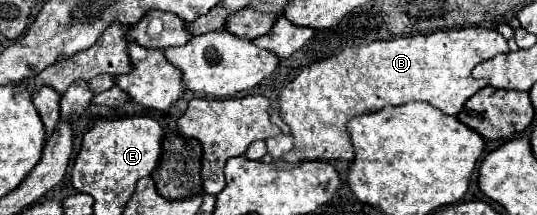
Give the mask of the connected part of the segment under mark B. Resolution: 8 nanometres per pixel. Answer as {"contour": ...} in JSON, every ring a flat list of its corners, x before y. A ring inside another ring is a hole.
{"contour":[[461,28,461,30,447,30,435,34,417,34,417,36,403,36,385,42,371,42,367,46,345,48,341,54,313,62,311,66,303,68,303,72,289,82,279,96,279,114,285,124,293,130,295,146,291,152,283,156,285,162,297,164,303,160,353,160,355,148,351,146,351,136,347,136,347,122,353,116,377,112,385,106,399,106,415,100,429,102,437,106,441,112,457,116,465,102,485,88,489,82,473,78,473,68,479,62,485,62,501,52,509,52,507,40,497,30,487,28]]}

